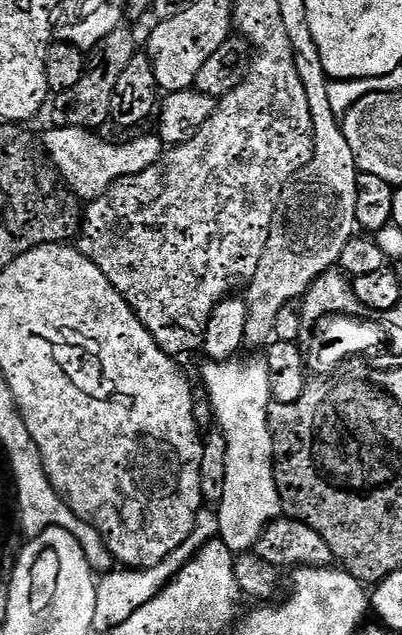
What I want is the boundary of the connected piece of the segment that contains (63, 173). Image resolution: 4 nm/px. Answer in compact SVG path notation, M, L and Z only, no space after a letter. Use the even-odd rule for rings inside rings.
M58 126L49 128L45 134L45 150L49 153L49 158L53 161L53 166L57 169L59 177L65 181L65 186L77 198L82 198L82 203L88 204L96 200L99 196L106 194L117 181L126 178L132 174L141 174L151 164L155 164L162 156L163 143L160 138L150 136L150 138L135 138L131 142L104 142L103 139L97 138L94 131L84 130L83 128L67 128Z

